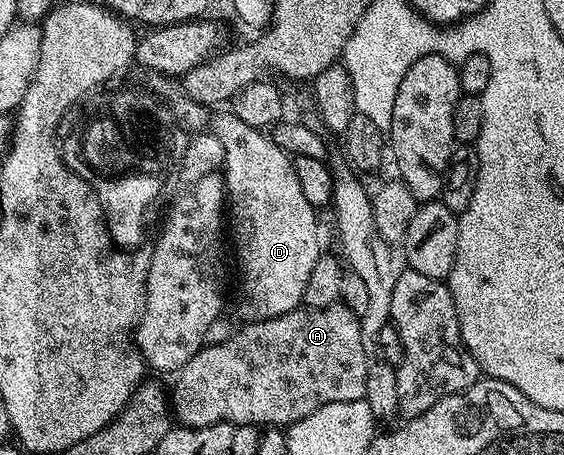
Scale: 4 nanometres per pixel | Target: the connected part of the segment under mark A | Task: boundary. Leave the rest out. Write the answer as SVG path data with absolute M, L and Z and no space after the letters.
M337 304L331 306L330 308L322 308L321 310L310 310L307 308L301 308L298 310L291 310L286 312L282 316L274 316L273 318L262 318L259 320L249 321L244 324L237 334L232 334L229 338L224 338L221 342L216 342L211 346L211 344L205 344L200 347L200 351L196 353L190 361L185 364L181 370L175 375L176 383L173 384L172 390L170 388L170 409L171 413L174 415L175 421L181 426L213 426L219 422L230 422L233 426L254 426L257 428L287 428L293 426L298 420L302 420L306 416L310 416L310 412L318 412L318 408L322 408L326 404L338 404L339 402L358 402L363 399L364 393L366 392L366 351L362 349L362 328L360 327L360 319L356 317L354 312L350 310L345 304Z

